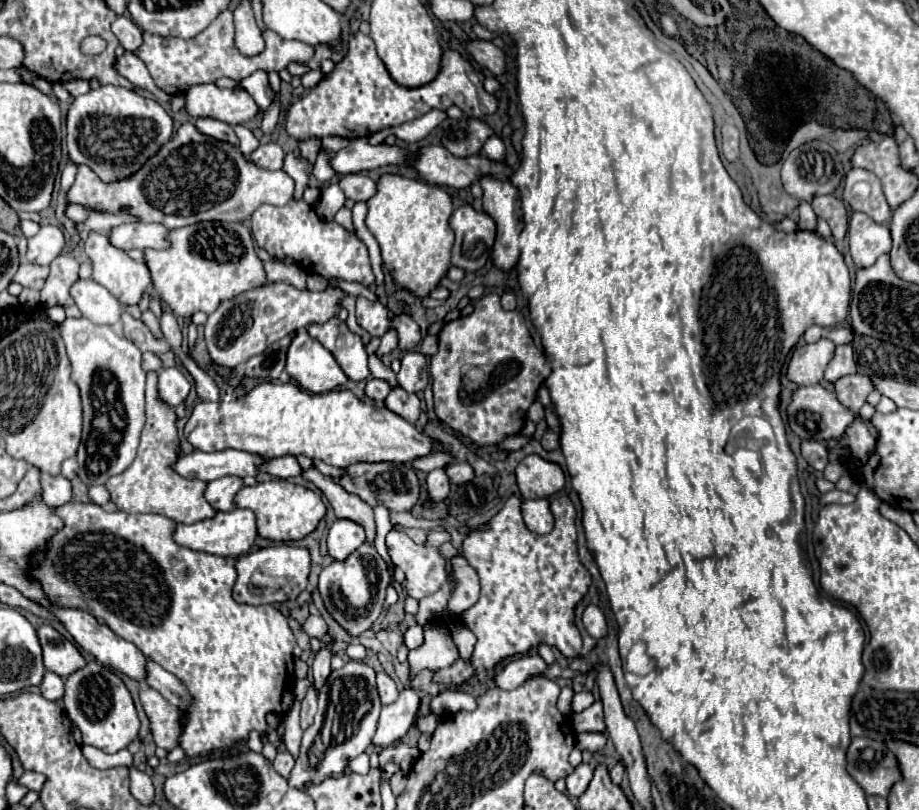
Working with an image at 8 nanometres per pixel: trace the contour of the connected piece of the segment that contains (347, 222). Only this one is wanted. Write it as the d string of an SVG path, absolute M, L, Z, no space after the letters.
M343 207L343 209L339 209L339 211L337 211L335 221L337 221L339 225L343 225L347 231L355 233L355 227L353 227L353 223L351 223L351 211L349 211L347 207Z

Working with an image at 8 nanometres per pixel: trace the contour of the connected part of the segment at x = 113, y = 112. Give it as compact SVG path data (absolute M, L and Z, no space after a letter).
M103 85L79 95L67 113L67 147L73 163L89 165L103 181L135 173L171 137L173 121L165 109L137 91Z

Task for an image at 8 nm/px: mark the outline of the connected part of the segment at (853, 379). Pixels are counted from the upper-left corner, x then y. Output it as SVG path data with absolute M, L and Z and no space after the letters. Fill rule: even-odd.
M845 375L837 379L833 385L835 385L837 399L855 415L865 403L867 395L873 391L873 383L865 375Z

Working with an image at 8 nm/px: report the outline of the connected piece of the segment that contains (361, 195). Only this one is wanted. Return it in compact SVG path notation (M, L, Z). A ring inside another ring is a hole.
M351 173L351 175L343 175L339 179L339 185L345 193L347 199L353 201L367 201L369 197L375 195L375 181L363 173Z

